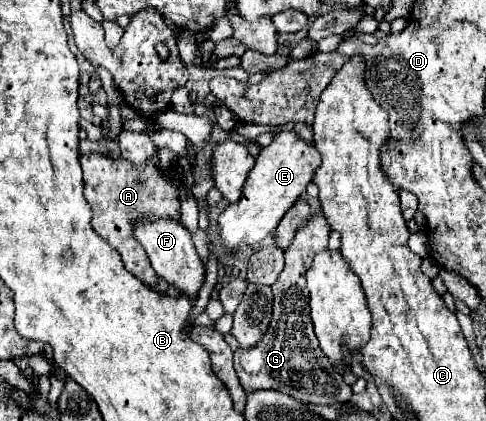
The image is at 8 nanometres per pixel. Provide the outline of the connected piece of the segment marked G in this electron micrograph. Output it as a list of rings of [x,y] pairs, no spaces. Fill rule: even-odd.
[[[322,215],[312,217],[302,229],[296,231],[290,247],[286,249],[286,265],[272,285],[274,293],[274,309],[270,327],[264,333],[262,341],[250,349],[234,351],[234,365],[240,379],[240,385],[246,393],[274,389],[294,399],[302,399],[304,403],[314,405],[334,405],[346,403],[352,397],[350,385],[344,383],[342,375],[332,367],[328,357],[318,347],[318,339],[314,335],[314,327],[310,321],[308,307],[308,287],[306,287],[306,271],[312,265],[316,253],[328,249],[328,223]]]

